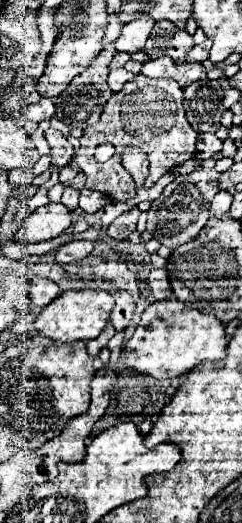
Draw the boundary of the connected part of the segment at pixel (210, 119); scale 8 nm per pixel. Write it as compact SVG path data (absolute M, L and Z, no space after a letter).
M201 80L185 88L185 112L189 124L197 132L217 132L219 120L225 112L223 108L223 88L217 80Z

